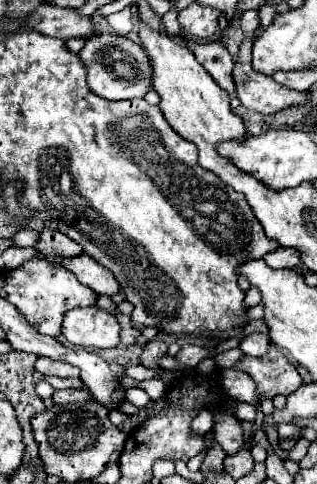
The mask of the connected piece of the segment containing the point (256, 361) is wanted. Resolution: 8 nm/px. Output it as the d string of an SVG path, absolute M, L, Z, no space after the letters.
M271 346L271 350L263 358L245 356L243 362L237 364L237 370L247 372L255 380L259 396L267 398L273 398L275 394L287 396L293 390L297 390L297 386L301 386L301 376L297 368L275 346Z

